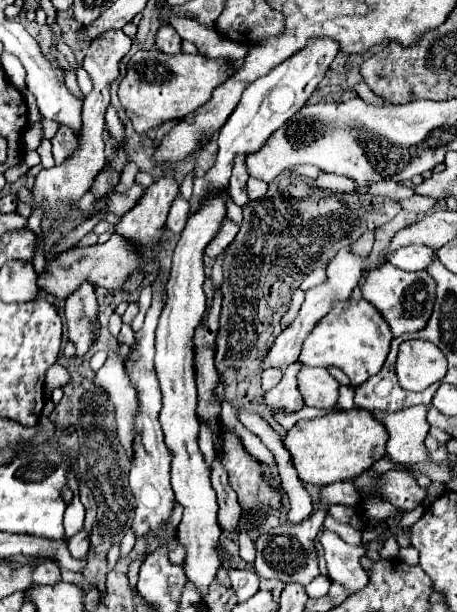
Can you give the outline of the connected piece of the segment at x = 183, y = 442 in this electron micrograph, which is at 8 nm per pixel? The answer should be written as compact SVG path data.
M224 192L224 196L216 196L216 200L204 200L204 208L188 216L188 224L174 250L172 272L166 284L168 298L156 328L156 358L154 358L154 368L164 396L160 424L168 448L174 452L172 490L176 500L184 506L184 516L178 526L178 540L180 544L184 544L184 552L186 552L186 560L184 560L186 578L196 586L200 596L208 594L208 588L214 582L216 572L220 568L220 558L216 556L214 546L222 530L216 522L218 504L216 504L216 494L210 486L210 470L204 464L202 452L198 448L198 416L196 416L198 392L196 392L196 368L194 368L194 332L206 310L206 298L202 290L202 282L204 282L202 254L226 218L226 202L228 202L228 192Z

